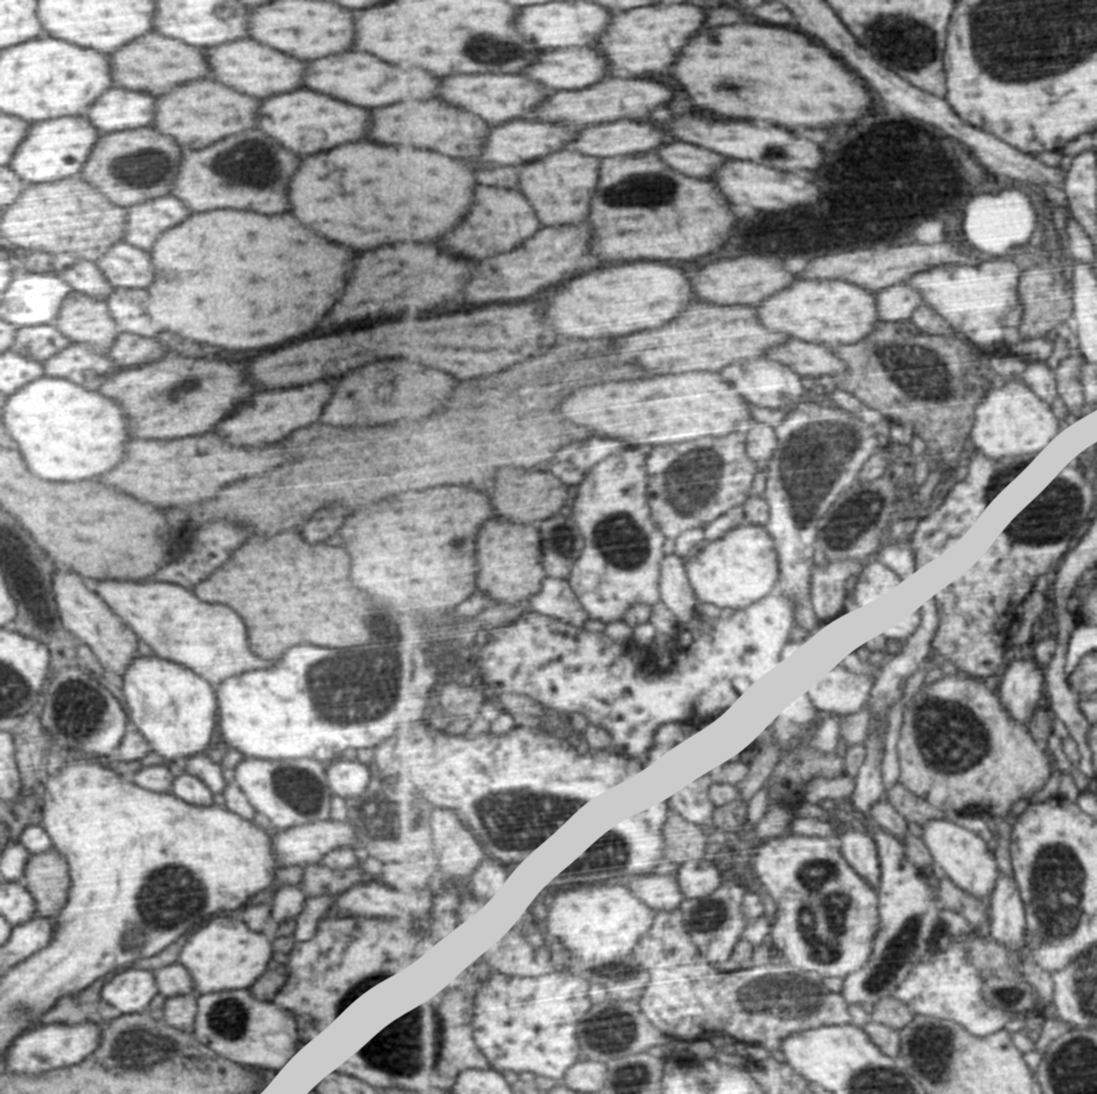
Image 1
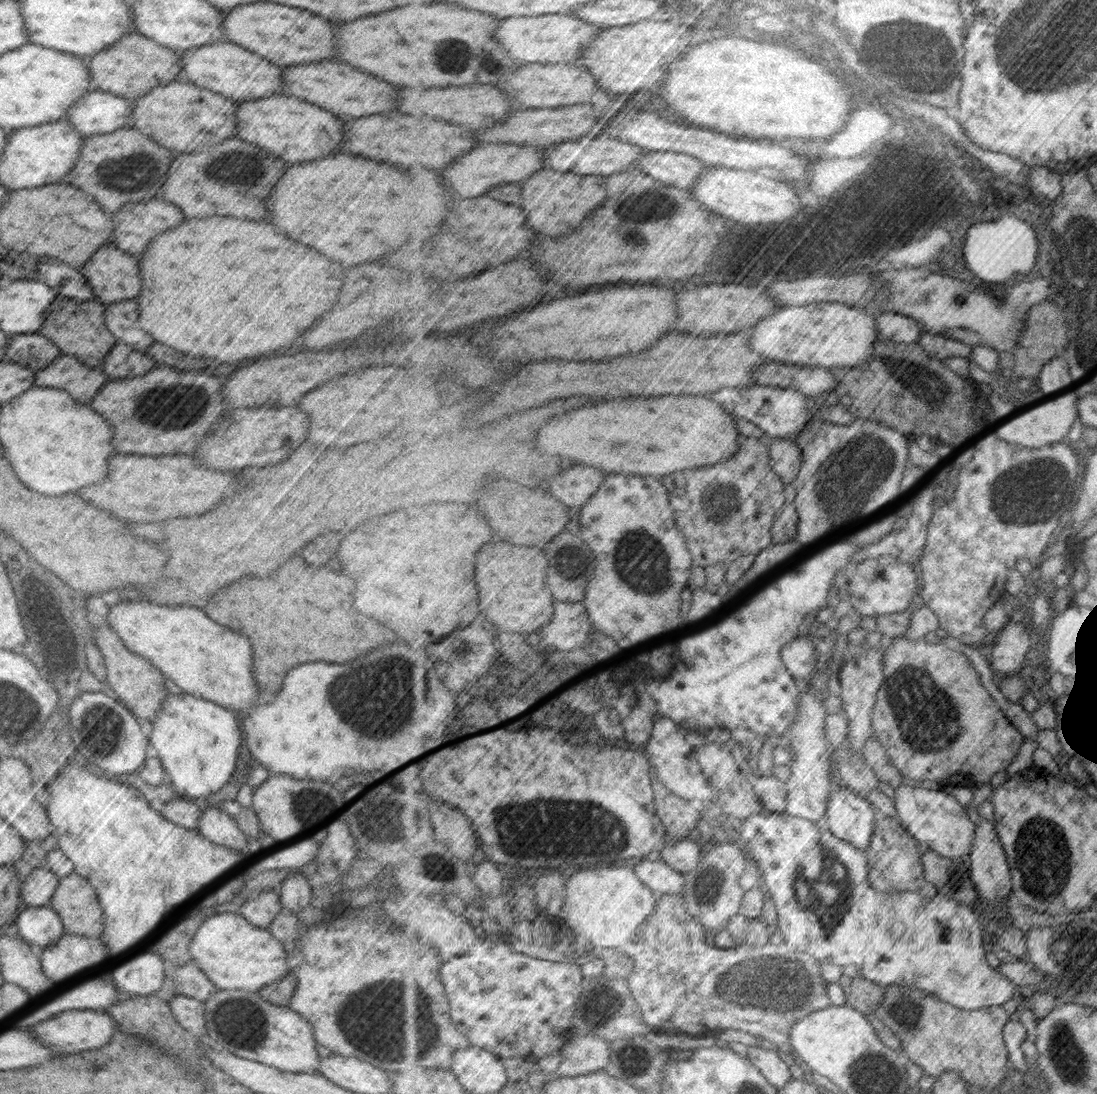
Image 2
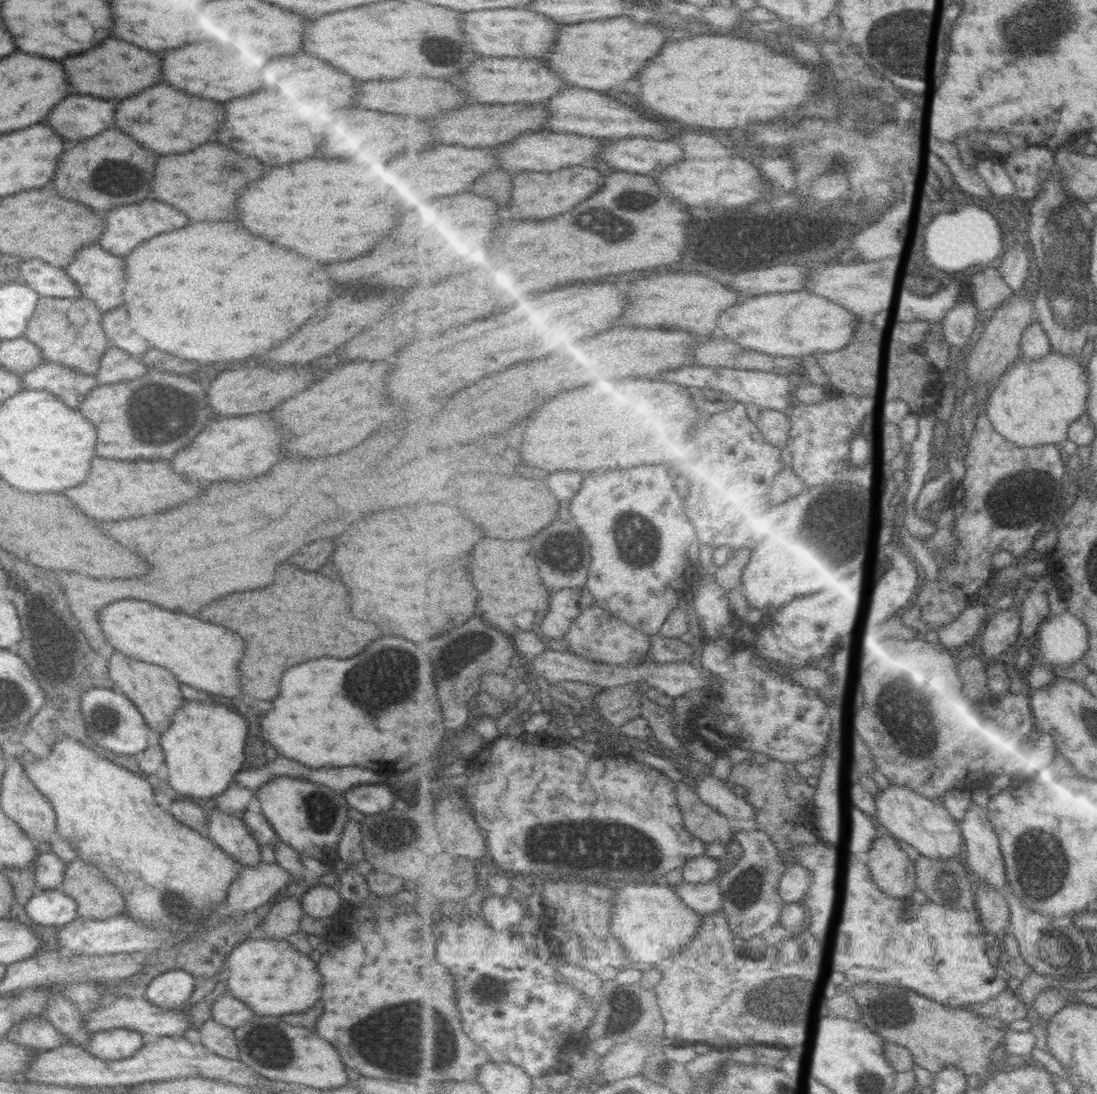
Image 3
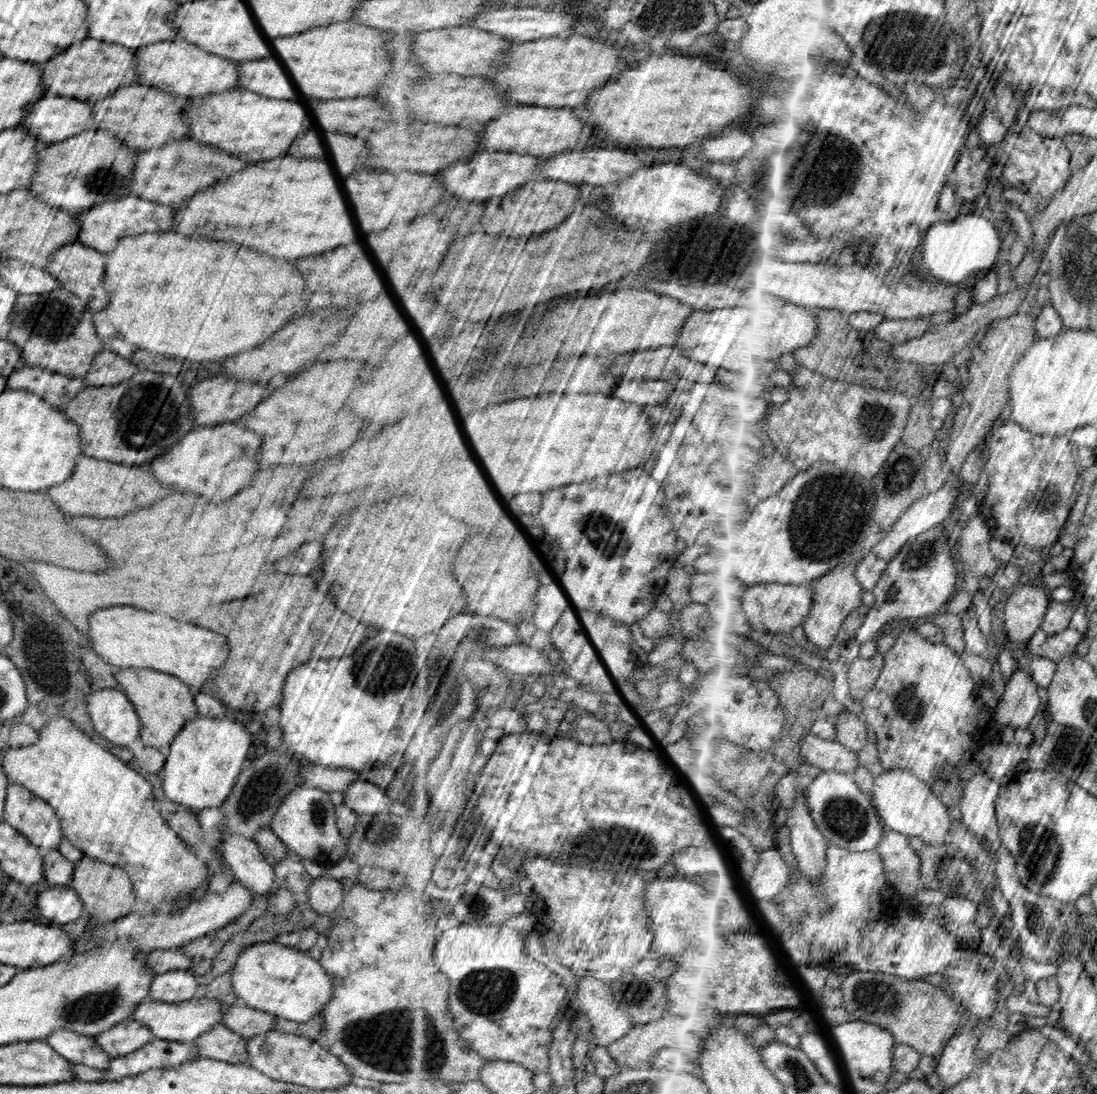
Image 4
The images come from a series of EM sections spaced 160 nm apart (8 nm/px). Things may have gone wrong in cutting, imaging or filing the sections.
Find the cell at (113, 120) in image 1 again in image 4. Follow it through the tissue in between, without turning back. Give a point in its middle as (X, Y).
(56, 118)

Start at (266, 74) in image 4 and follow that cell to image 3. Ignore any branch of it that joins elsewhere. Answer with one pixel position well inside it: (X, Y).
(301, 81)

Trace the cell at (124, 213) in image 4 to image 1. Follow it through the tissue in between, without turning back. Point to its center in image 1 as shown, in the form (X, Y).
(145, 221)

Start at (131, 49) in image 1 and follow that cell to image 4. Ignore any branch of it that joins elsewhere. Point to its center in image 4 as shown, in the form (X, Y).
(91, 70)

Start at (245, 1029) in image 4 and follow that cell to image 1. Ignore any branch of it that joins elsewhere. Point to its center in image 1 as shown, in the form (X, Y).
(174, 980)

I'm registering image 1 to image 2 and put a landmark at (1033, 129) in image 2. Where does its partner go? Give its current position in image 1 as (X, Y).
(1019, 110)

